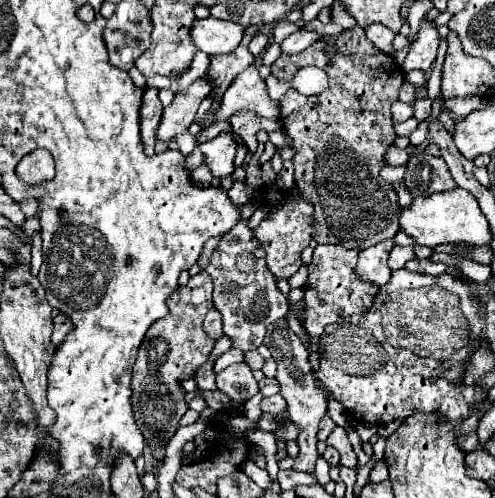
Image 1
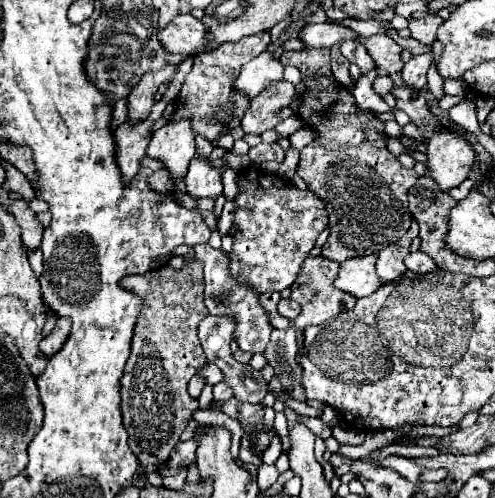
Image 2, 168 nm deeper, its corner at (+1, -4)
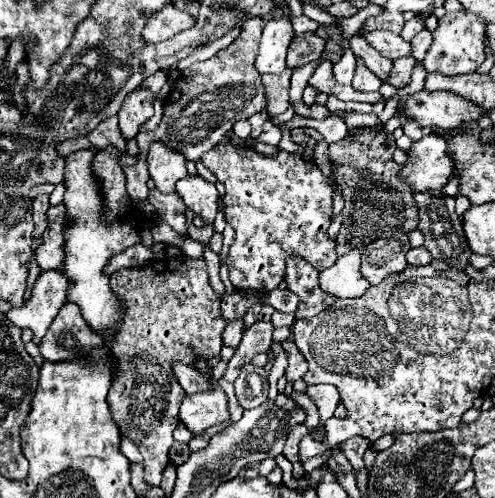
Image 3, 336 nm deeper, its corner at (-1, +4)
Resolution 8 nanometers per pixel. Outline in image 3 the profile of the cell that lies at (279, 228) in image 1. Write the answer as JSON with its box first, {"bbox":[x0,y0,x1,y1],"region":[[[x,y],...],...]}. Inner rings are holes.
{"bbox":[201,144,337,294],"region":[[[217,144],[215,148],[211,148],[211,152],[205,152],[205,154],[201,156],[201,164],[203,164],[205,168],[209,168],[209,170],[215,174],[215,178],[225,186],[225,198],[223,198],[223,202],[225,202],[225,222],[231,224],[231,226],[235,228],[235,232],[237,232],[235,242],[233,242],[233,246],[231,246],[231,250],[229,250],[229,256],[227,256],[227,268],[229,268],[229,280],[231,280],[231,284],[233,284],[237,290],[251,290],[251,292],[259,292],[259,294],[261,294],[261,292],[271,292],[271,290],[275,290],[275,288],[281,284],[283,276],[285,276],[285,260],[287,260],[289,256],[307,256],[307,260],[309,260],[309,262],[313,264],[313,268],[319,270],[319,272],[325,270],[325,268],[329,268],[329,266],[333,266],[333,264],[337,262],[335,240],[331,240],[329,234],[327,234],[327,228],[329,228],[331,216],[333,216],[333,212],[331,212],[331,194],[333,194],[333,188],[331,188],[331,180],[329,180],[327,176],[323,176],[323,172],[321,172],[313,162],[305,162],[299,152],[291,154],[291,152],[279,150],[275,156],[263,156],[263,154],[255,152],[253,148],[247,148],[245,144]]]}

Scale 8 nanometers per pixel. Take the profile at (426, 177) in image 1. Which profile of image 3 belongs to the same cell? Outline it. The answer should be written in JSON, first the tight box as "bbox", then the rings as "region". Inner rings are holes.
{"bbox":[413,192,471,268],"region":[[[419,192],[413,194],[419,206],[419,230],[425,236],[425,248],[431,252],[433,258],[447,262],[453,268],[463,268],[467,266],[467,258],[471,256],[471,248],[467,248],[467,240],[463,236],[463,228],[459,222],[459,216],[455,214],[455,198],[447,198],[441,194],[431,194],[431,192]]]}

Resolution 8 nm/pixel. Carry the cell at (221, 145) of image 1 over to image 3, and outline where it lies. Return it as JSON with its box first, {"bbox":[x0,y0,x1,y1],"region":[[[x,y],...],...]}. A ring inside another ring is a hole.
{"bbox":[177,176,217,226],"region":[[[187,176],[177,182],[177,194],[183,198],[187,210],[203,218],[205,226],[215,220],[217,214],[217,190],[201,176]]]}

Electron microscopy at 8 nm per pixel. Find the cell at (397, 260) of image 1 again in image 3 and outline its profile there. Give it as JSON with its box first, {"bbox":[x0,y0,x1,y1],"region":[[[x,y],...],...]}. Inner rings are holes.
{"bbox":[361,234,409,284],"region":[[[399,234],[391,240],[375,240],[361,248],[361,274],[369,284],[379,284],[391,274],[399,274],[407,268],[405,254],[409,250],[407,234]]]}

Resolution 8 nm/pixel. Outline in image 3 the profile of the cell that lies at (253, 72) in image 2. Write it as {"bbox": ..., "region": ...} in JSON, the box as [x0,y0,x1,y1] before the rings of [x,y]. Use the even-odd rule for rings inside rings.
{"bbox":[255,14,295,72],"region":[[[273,14],[263,28],[255,68],[259,72],[283,72],[287,66],[287,48],[293,36],[295,32],[291,26],[291,18],[287,14]]]}

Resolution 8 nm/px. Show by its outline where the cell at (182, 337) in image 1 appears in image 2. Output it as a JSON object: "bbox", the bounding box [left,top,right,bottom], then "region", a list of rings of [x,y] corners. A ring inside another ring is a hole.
{"bbox":[121,260,209,466],"region":[[[193,260],[191,264],[185,262],[183,270],[173,270],[169,266],[161,266],[151,270],[143,276],[125,276],[121,286],[135,292],[145,300],[145,308],[137,320],[135,336],[131,342],[131,356],[125,364],[125,374],[121,378],[121,412],[123,412],[123,426],[129,434],[129,446],[139,458],[143,466],[157,464],[167,460],[175,444],[179,442],[187,422],[193,416],[193,410],[199,408],[197,400],[189,396],[187,384],[195,376],[195,372],[207,364],[205,354],[201,350],[197,338],[197,324],[209,314],[203,304],[203,268],[201,262]]]}

